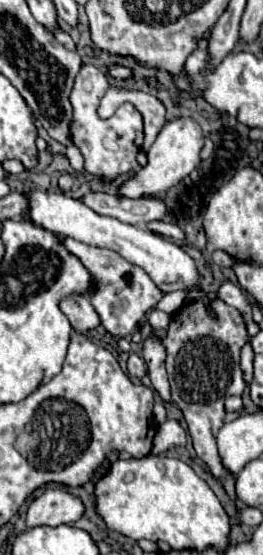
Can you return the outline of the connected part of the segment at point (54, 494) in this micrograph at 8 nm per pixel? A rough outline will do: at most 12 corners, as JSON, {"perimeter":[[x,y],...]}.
{"perimeter":[[48,487],[30,503],[28,527],[72,525],[82,499]]}

